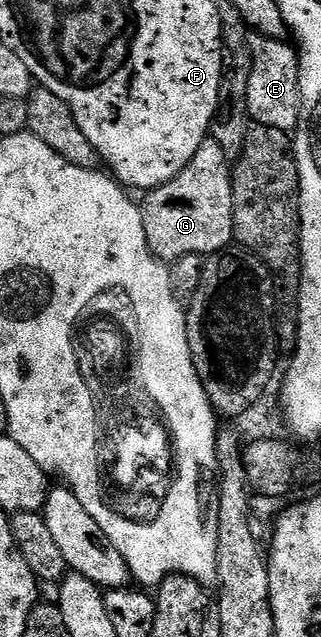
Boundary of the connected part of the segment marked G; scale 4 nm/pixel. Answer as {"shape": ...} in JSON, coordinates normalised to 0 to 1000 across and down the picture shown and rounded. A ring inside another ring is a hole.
{"shape":[[[645,218],[607,237],[595,256],[520,287],[449,305],[433,327],[458,388],[505,413],[536,413],[570,402],[685,397],[729,383],[726,275],[695,231]]]}

